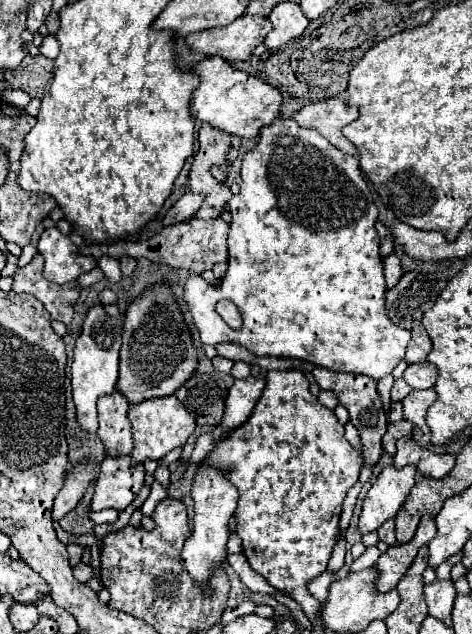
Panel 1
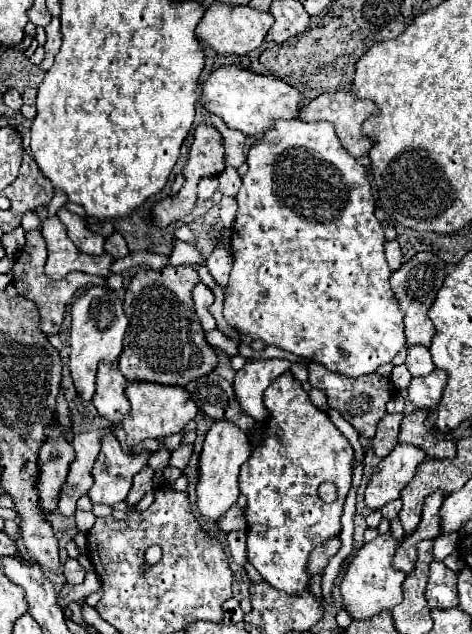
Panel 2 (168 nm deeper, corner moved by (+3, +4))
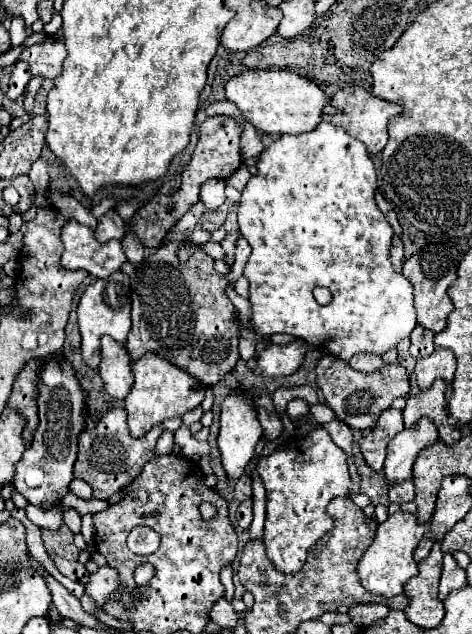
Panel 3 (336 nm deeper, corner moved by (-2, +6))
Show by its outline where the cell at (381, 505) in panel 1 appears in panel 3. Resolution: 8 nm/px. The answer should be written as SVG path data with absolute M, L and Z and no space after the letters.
M420 418L412 428L402 430L388 442L384 474L390 484L412 478L412 466L422 448L436 442L438 430L430 418Z

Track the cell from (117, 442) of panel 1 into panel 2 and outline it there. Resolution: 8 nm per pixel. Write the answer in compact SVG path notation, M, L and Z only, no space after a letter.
M101 364L97 372L97 390L93 396L93 406L99 416L105 418L111 426L121 426L131 404L125 396L127 380L117 370L115 364Z

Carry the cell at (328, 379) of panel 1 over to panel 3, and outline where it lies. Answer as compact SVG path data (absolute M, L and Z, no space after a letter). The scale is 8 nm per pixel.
M322 356L316 364L316 382L322 388L326 404L334 410L336 418L356 430L370 430L376 424L376 418L390 408L394 398L408 396L410 392L410 374L400 362L384 364L374 374L364 374L350 368L336 356Z

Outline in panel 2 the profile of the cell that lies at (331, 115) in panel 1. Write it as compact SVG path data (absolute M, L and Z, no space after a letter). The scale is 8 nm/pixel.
M325 92L325 94L313 98L309 104L305 104L299 110L299 118L305 122L311 122L311 120L331 122L343 148L347 148L351 156L361 158L361 156L367 156L367 150L371 148L371 140L363 138L363 134L361 134L361 124L363 124L363 120L367 120L367 116L371 112L375 112L375 104L371 104L371 100L359 100L355 94L349 94L349 92Z

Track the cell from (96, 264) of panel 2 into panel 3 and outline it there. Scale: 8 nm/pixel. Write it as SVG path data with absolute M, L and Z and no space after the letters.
M70 220L64 226L62 242L62 266L68 270L86 270L96 278L108 278L126 262L120 240L100 244L94 238L94 232L76 220Z

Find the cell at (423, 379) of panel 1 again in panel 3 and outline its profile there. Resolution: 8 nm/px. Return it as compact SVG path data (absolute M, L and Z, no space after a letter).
M418 324L418 326L412 330L412 334L410 334L410 340L412 340L410 354L412 354L414 358L422 358L422 356L432 354L432 350L434 350L432 338L434 338L434 334Z

